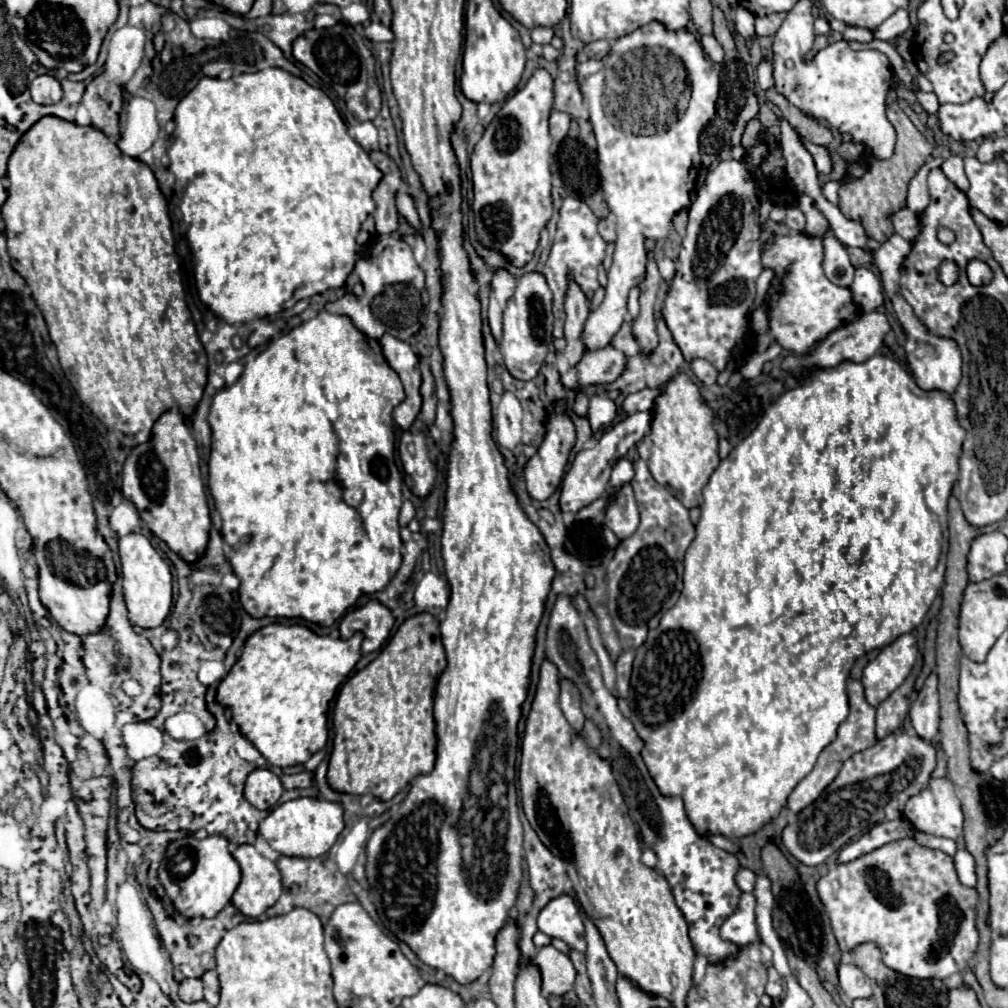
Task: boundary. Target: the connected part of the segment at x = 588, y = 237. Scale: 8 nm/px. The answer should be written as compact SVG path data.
M566 198L562 208L560 208L560 222L558 222L558 230L554 236L554 244L550 250L550 256L544 264L544 278L552 290L552 314L554 314L554 338L562 338L562 328L564 328L564 300L566 300L566 292L568 292L568 284L576 282L580 286L580 290L584 292L584 296L590 300L592 294L598 290L598 266L604 260L604 250L606 250L606 242L604 238L598 234L596 230L598 218L594 216L594 212L588 208L586 202L578 200L578 198Z

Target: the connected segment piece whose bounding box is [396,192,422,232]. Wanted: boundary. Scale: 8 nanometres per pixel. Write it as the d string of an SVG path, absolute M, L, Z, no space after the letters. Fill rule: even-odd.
M398 192L396 194L396 205L399 214L402 214L402 216L408 220L408 224L410 224L414 230L420 232L422 222L420 222L420 216L418 216L418 212L416 212L414 200L412 200L409 195Z

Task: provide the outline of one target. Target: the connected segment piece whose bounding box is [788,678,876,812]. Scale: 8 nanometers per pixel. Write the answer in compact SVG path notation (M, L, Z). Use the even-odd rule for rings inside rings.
M848 680L848 702L850 702L850 714L848 718L840 724L838 728L838 736L834 742L830 742L818 756L816 766L812 768L812 772L792 790L790 798L788 798L788 808L792 812L800 812L800 808L806 808L808 804L812 804L812 800L816 800L816 796L820 796L820 792L838 776L844 760L848 760L852 754L862 752L864 748L870 748L876 742L876 734L874 734L874 708L866 702L864 698L864 688L860 680Z

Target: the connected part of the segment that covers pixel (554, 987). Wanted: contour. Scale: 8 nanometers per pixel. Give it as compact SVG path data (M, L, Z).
M552 944L542 946L534 956L534 964L542 976L542 992L544 994L564 994L574 986L576 970L570 958L556 950Z

